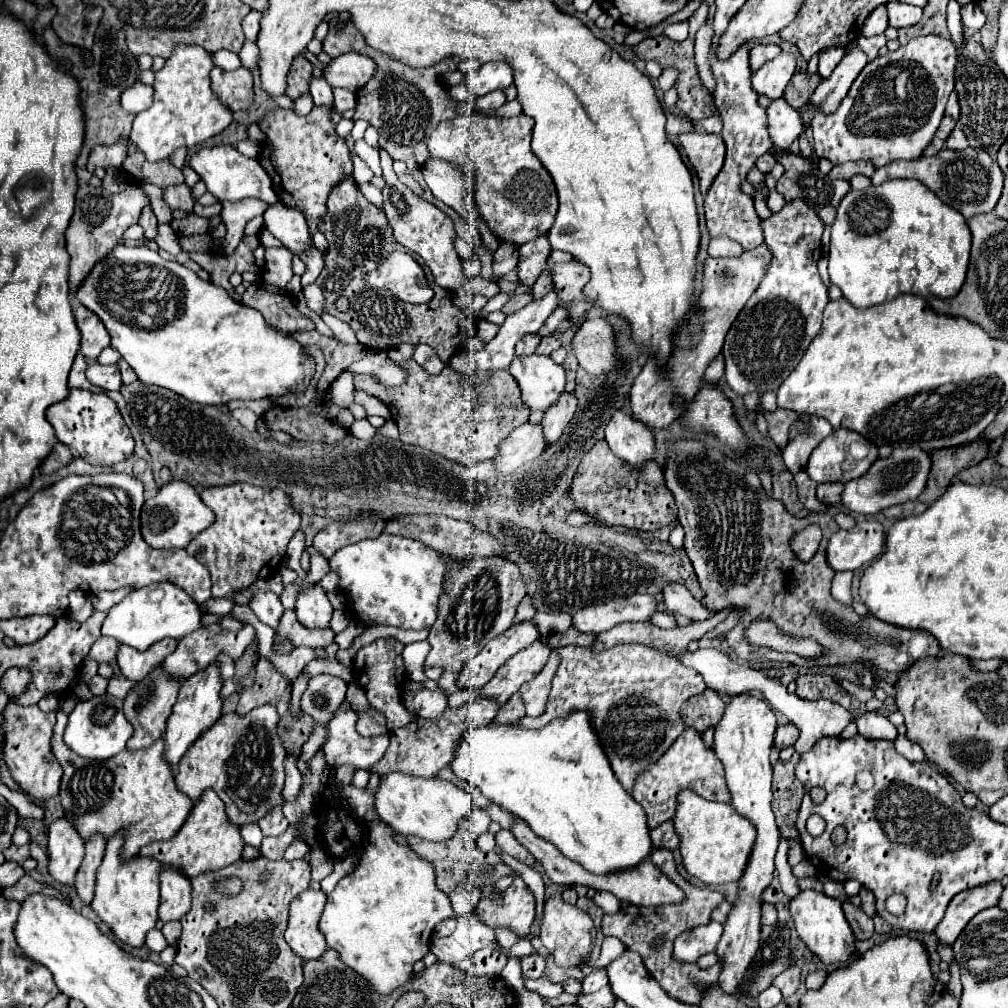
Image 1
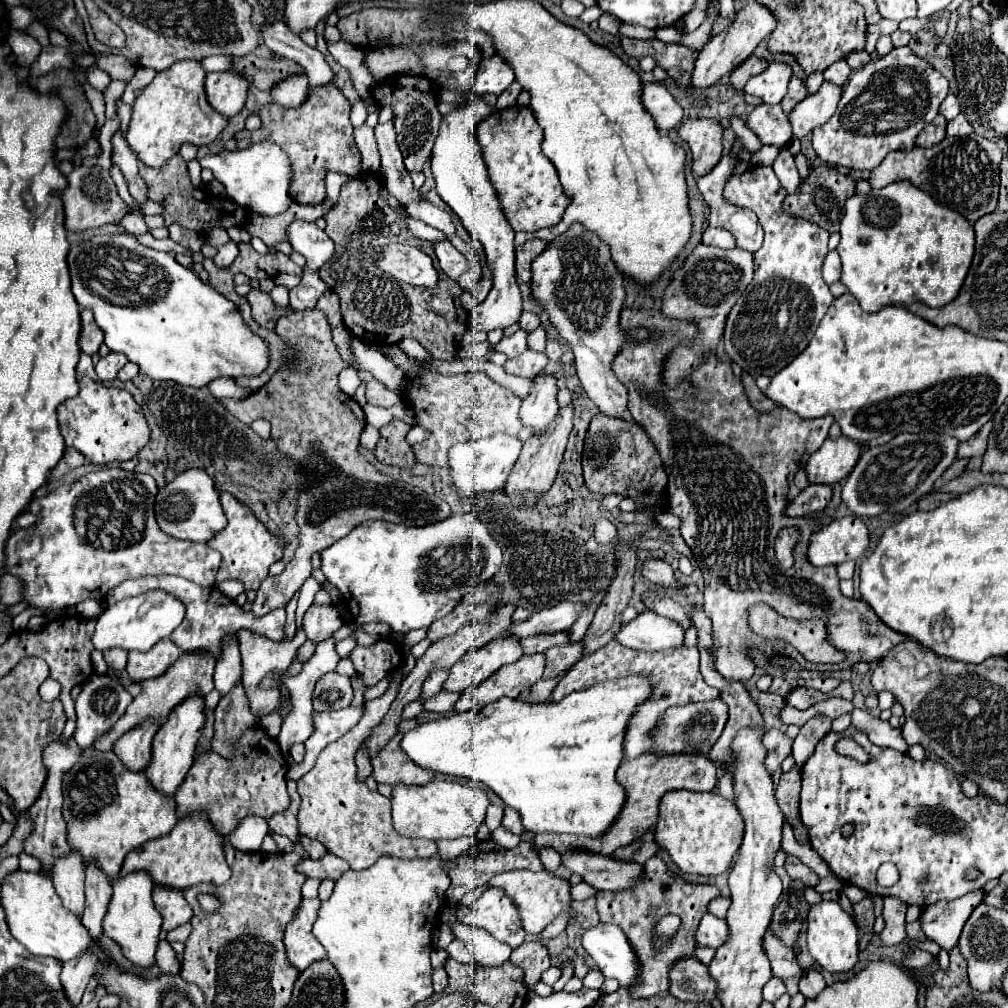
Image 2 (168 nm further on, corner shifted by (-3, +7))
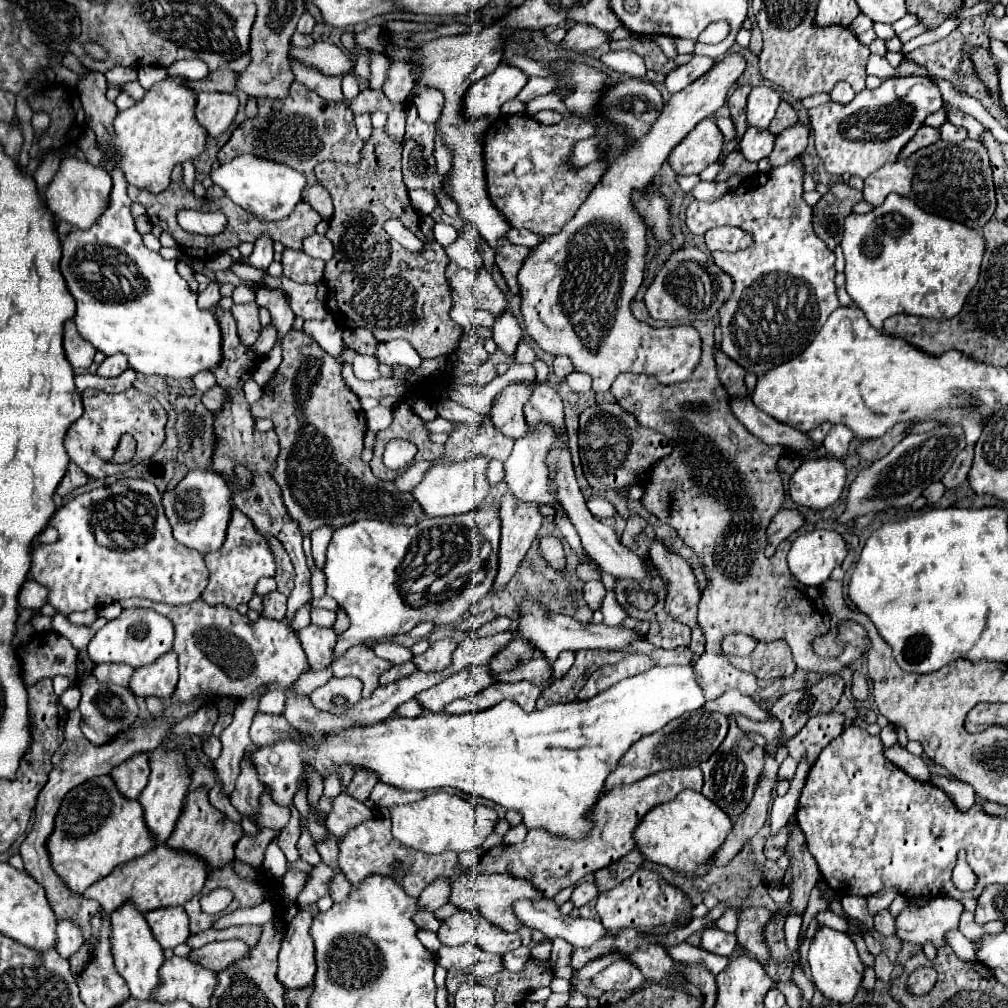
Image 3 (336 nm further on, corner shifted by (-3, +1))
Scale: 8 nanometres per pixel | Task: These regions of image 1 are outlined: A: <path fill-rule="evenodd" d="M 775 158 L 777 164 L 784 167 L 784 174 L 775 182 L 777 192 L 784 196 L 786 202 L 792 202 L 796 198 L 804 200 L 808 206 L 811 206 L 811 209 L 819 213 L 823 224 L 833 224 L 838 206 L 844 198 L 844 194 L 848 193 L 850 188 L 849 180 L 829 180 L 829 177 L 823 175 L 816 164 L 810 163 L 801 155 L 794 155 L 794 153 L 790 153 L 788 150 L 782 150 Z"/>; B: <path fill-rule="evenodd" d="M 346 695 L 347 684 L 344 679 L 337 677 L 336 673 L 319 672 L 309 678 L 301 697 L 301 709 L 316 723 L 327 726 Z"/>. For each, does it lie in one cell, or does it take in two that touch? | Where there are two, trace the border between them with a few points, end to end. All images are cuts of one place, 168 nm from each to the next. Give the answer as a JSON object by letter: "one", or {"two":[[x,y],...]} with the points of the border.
{"A":"one","B":"one"}

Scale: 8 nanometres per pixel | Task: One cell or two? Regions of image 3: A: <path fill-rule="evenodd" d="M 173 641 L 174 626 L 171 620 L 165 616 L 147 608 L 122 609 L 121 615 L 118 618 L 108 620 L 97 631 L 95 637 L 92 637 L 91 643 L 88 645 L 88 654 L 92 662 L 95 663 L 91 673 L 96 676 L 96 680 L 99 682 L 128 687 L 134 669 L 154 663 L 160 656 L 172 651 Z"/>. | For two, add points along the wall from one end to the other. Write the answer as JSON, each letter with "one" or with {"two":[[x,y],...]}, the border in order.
{"A":{"two":[[95,665],[101,662],[121,662],[134,668]]}}

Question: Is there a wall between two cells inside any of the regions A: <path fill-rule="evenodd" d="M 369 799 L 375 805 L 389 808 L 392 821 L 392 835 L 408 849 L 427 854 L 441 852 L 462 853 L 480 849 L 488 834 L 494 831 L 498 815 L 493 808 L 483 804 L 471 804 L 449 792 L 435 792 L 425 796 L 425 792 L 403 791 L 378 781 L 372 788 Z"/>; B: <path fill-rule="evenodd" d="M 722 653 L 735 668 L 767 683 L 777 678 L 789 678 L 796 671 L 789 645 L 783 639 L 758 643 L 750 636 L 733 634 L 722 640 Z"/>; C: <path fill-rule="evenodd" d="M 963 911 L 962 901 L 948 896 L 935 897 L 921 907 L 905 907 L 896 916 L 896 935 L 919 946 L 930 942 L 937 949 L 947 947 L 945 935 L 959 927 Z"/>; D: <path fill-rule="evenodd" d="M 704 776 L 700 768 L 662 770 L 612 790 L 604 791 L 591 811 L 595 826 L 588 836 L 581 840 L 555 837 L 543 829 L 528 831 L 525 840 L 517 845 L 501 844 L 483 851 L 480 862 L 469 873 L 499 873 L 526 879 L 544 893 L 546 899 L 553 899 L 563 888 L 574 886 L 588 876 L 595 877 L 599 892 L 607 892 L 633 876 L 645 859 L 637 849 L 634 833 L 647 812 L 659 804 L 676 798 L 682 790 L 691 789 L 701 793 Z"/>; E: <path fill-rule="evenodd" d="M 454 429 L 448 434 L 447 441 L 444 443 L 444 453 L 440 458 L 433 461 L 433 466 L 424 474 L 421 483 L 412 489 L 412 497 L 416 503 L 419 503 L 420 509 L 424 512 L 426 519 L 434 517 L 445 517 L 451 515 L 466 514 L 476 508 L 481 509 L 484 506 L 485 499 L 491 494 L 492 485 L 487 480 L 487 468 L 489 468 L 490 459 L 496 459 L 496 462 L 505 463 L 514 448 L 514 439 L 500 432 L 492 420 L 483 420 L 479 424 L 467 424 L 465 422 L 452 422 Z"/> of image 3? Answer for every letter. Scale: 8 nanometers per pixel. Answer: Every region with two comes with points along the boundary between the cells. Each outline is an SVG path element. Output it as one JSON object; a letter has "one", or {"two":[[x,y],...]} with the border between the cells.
{"A":{"two":[[425,797],[409,803],[396,804],[390,809]]},"B":{"two":[[758,643],[750,655],[728,657]]},"C":"one","D":{"two":[[636,847],[610,864],[598,869],[592,875]]},"E":{"two":[[489,459],[482,454],[478,454],[469,458],[446,460],[433,465]]}}

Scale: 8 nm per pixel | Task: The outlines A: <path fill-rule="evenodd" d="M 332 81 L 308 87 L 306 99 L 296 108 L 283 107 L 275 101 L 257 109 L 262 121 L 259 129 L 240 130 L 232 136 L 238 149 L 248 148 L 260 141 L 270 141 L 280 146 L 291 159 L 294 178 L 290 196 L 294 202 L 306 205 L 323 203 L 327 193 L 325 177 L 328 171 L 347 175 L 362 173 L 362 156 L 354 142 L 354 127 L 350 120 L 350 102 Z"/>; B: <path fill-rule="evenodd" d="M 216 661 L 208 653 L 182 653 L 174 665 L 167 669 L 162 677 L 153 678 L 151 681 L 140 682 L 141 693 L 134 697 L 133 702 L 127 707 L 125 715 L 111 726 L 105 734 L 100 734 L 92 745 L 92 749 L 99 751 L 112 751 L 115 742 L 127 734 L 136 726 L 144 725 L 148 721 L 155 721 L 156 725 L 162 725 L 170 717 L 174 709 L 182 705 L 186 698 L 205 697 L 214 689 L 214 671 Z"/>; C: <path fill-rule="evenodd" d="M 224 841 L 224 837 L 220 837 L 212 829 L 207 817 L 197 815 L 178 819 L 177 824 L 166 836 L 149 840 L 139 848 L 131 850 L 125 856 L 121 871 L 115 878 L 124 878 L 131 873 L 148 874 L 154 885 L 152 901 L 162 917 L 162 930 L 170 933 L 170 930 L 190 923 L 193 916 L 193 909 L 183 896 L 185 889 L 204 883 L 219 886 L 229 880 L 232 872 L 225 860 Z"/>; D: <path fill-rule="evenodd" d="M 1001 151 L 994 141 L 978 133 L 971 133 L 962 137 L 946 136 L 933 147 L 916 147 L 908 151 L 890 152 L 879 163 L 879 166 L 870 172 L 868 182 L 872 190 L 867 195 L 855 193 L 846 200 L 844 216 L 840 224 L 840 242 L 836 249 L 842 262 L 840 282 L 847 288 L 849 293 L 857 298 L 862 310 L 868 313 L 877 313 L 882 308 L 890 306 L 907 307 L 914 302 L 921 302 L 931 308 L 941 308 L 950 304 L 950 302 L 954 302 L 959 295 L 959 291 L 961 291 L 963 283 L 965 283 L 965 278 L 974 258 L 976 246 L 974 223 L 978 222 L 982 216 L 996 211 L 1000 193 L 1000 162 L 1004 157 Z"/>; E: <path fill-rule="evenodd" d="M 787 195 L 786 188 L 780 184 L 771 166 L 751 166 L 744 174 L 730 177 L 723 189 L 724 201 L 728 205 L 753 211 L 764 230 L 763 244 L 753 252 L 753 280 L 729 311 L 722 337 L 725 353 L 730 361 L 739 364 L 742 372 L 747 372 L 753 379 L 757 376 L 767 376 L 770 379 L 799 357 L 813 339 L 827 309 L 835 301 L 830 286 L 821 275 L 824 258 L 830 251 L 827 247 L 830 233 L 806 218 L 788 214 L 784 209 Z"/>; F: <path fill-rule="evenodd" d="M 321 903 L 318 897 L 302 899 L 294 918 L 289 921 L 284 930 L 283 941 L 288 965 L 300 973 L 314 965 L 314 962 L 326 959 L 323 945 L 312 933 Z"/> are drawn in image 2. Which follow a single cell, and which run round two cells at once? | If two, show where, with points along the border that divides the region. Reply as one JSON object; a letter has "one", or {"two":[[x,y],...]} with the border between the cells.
{"A":"one","B":"one","C":{"two":[[154,886],[180,889],[182,891]]},"D":{"two":[[872,189],[881,188],[895,181],[907,180],[935,201],[960,213],[973,225]]},"E":"one","F":"one"}

